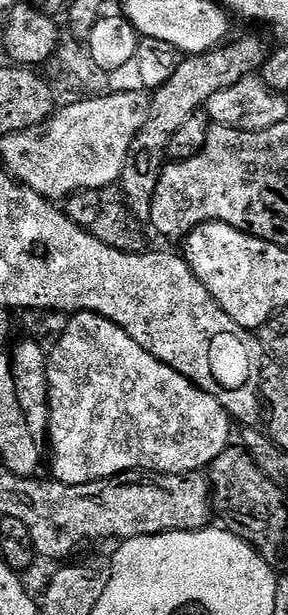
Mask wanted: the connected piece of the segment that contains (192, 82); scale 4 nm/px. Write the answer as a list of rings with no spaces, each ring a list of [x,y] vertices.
[[[255,33],[234,37],[224,41],[215,49],[184,56],[179,62],[177,71],[173,71],[169,83],[154,90],[150,98],[148,117],[129,147],[128,157],[125,159],[124,169],[120,173],[117,184],[128,209],[136,220],[145,221],[151,216],[153,195],[159,182],[160,170],[165,164],[163,152],[173,131],[177,131],[177,127],[181,127],[181,123],[185,123],[185,119],[189,119],[191,113],[200,112],[206,106],[207,100],[217,95],[217,91],[231,87],[233,83],[262,70],[269,52],[266,39],[258,37]]]

